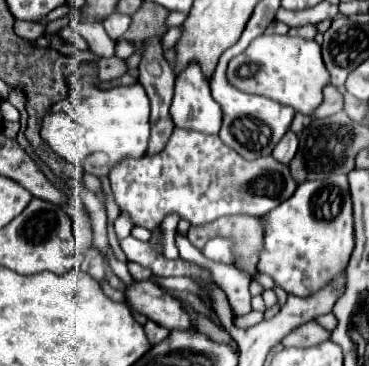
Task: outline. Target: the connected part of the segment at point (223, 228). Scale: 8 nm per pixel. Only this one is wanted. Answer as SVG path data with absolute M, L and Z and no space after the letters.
M227 216L219 218L217 222L211 222L207 226L191 228L189 230L189 242L195 248L203 248L205 242L213 236L233 236L237 240L237 254L239 254L239 268L249 272L251 276L257 274L255 262L257 262L257 252L263 248L263 230L259 224L259 218L251 216Z

